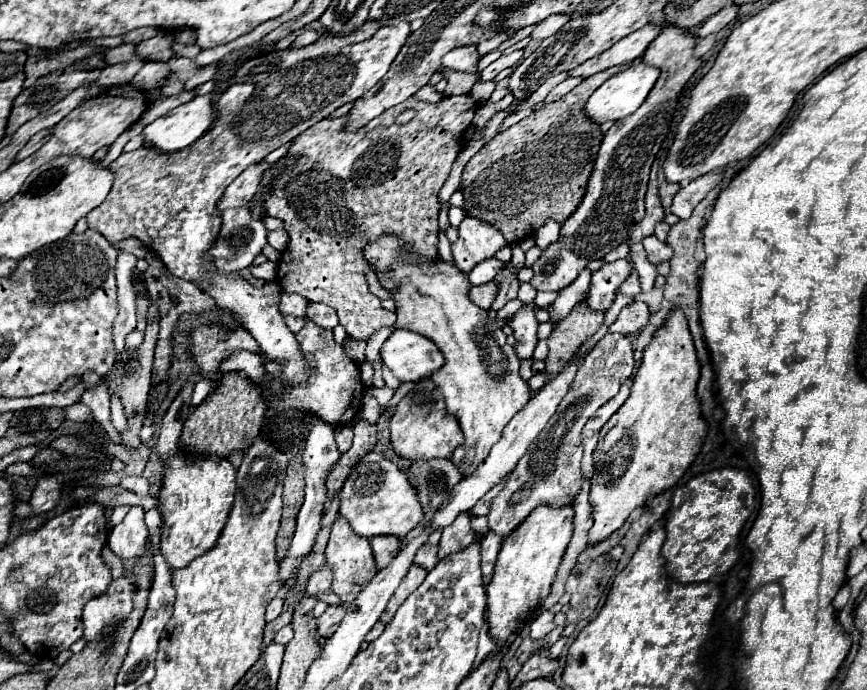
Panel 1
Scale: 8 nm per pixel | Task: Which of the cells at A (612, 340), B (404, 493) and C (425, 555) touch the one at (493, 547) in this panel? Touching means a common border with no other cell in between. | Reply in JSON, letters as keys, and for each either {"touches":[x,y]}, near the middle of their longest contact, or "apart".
{"A":{"touches":[496,534]},"B":"apart","C":"apart"}

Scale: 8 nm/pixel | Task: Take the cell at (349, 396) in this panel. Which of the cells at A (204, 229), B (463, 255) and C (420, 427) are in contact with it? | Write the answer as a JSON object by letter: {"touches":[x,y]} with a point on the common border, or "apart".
{"A":{"touches":[306,363]},"B":"apart","C":"apart"}

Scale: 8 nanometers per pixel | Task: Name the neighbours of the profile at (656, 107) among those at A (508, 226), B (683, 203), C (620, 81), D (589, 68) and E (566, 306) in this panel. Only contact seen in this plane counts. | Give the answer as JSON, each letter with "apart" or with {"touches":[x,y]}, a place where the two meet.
{"A":{"touches":[587,181]},"B":"apart","C":{"touches":[649,91]},"D":{"touches":[652,40]},"E":{"touches":[572,280]}}

